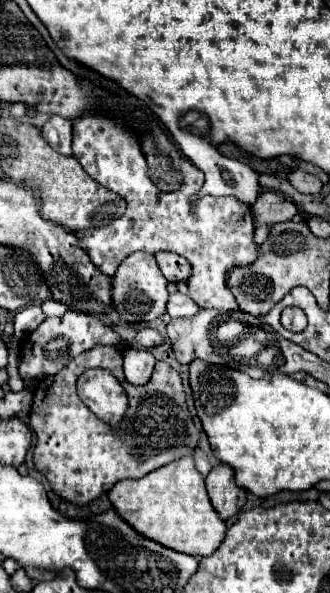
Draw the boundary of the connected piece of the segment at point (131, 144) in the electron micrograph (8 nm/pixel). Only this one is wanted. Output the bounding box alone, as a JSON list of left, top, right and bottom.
[72,114,258,310]

